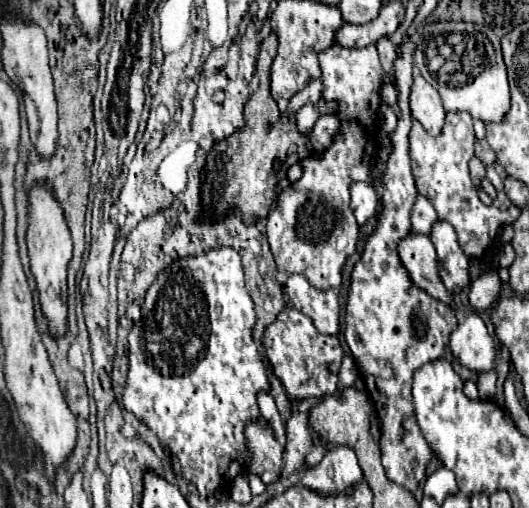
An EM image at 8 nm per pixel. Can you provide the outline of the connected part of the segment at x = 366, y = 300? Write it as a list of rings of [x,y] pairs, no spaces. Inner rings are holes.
[[[410,36],[396,46],[396,62],[394,62],[394,84],[398,90],[398,106],[400,118],[398,128],[390,136],[392,152],[386,162],[384,170],[384,186],[382,186],[382,200],[384,208],[378,218],[378,224],[368,238],[362,258],[356,262],[352,270],[352,284],[348,292],[346,304],[346,342],[356,360],[356,366],[366,382],[366,392],[374,400],[378,418],[382,422],[382,436],[380,436],[380,450],[382,450],[382,464],[386,474],[396,484],[408,488],[410,492],[416,490],[418,482],[424,478],[426,464],[434,456],[428,450],[428,442],[420,434],[416,426],[416,416],[412,410],[412,374],[426,362],[446,358],[456,374],[462,380],[474,380],[476,372],[464,370],[464,366],[452,356],[448,348],[450,332],[456,328],[456,312],[424,294],[424,290],[412,286],[408,274],[404,274],[404,266],[400,266],[400,258],[396,254],[396,246],[400,238],[404,238],[410,228],[410,210],[418,196],[414,186],[414,176],[410,168],[410,144],[408,134],[412,128],[412,114],[408,108],[408,94],[412,86],[412,70],[414,70],[414,50],[416,44]],[[418,320],[418,328],[416,328]],[[418,336],[418,338],[416,338]]]

